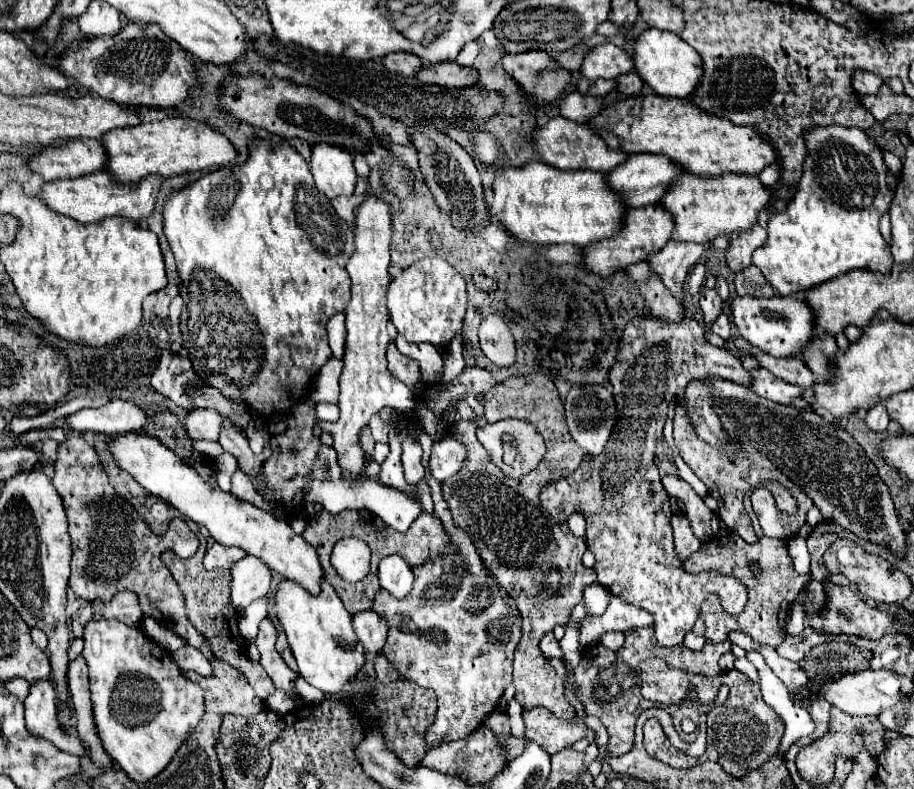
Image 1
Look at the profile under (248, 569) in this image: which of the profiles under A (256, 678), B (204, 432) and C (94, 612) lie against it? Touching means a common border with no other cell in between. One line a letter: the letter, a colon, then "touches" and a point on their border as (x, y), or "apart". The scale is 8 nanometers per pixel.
A: touches (230, 592)
B: apart
C: apart

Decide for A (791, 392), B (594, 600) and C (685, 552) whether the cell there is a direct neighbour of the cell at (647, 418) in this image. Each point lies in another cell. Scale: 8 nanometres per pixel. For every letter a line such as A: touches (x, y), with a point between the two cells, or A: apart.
A: touches (750, 379)
B: touches (604, 587)
C: touches (672, 539)

